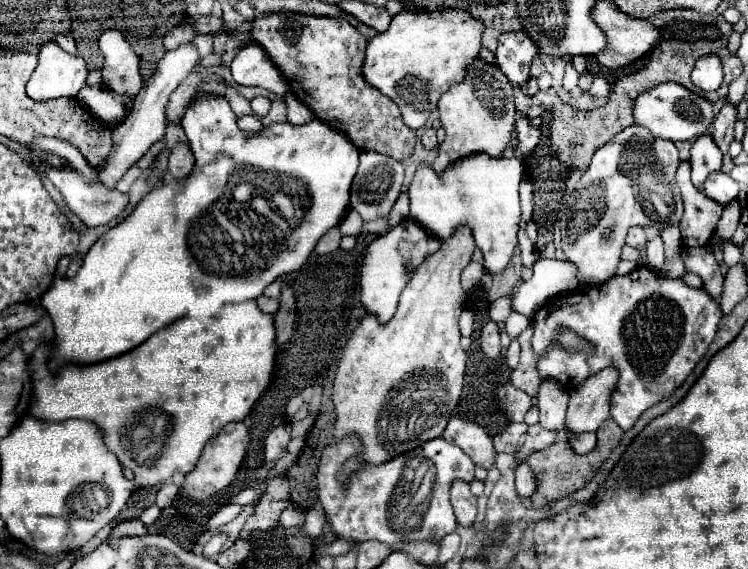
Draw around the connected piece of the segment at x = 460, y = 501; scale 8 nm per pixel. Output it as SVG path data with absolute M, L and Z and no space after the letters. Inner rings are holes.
M455 480L451 484L451 504L455 508L457 524L471 526L477 516L477 496L469 490L469 484L463 480Z

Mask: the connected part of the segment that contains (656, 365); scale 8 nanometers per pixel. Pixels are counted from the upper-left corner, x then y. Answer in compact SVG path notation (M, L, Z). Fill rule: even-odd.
M639 266L635 268L635 272L629 272L627 276L613 276L599 286L585 286L581 290L561 295L555 300L553 298L539 312L535 312L531 342L533 342L533 352L539 356L537 372L541 380L553 378L565 390L571 390L579 386L587 376L607 368L609 364L617 366L619 384L611 396L611 418L623 430L629 430L637 422L643 410L657 404L661 398L669 396L693 372L695 364L701 360L701 356L713 342L721 316L723 314L719 310L719 304L713 300L711 294L707 294L705 288L691 288L683 280L671 280L659 272L649 270L647 266ZM557 326L565 326L583 336L585 340L593 342L595 352L565 354L563 350L549 350L547 356L543 356L545 348L551 346L551 338Z

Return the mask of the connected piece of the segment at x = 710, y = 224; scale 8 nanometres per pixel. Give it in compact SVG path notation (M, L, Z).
M687 160L679 164L675 180L677 180L677 186L681 188L683 206L685 206L685 212L681 218L683 244L685 246L705 246L715 232L723 206L711 200L709 196L705 196L705 192L697 190L691 184L691 164Z

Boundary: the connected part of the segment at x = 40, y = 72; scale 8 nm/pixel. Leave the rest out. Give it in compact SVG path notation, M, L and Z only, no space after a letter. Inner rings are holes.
M47 42L39 50L39 64L27 82L27 96L49 100L59 96L77 96L85 86L85 60L65 52L57 42Z

